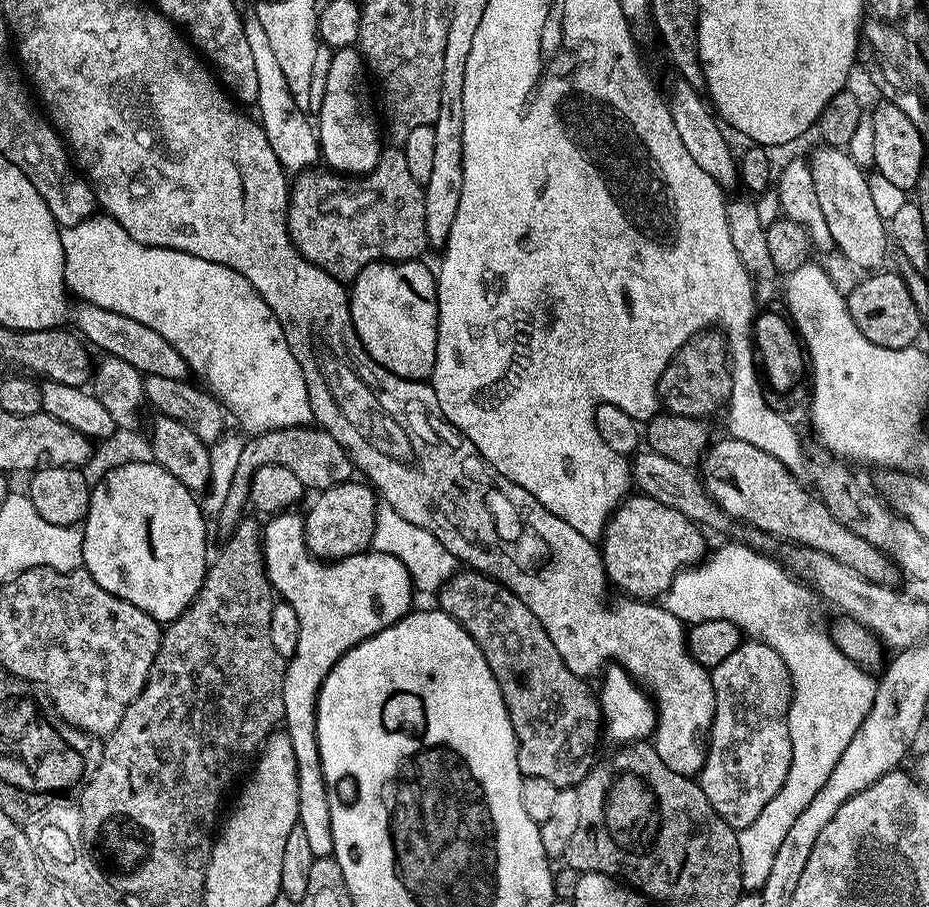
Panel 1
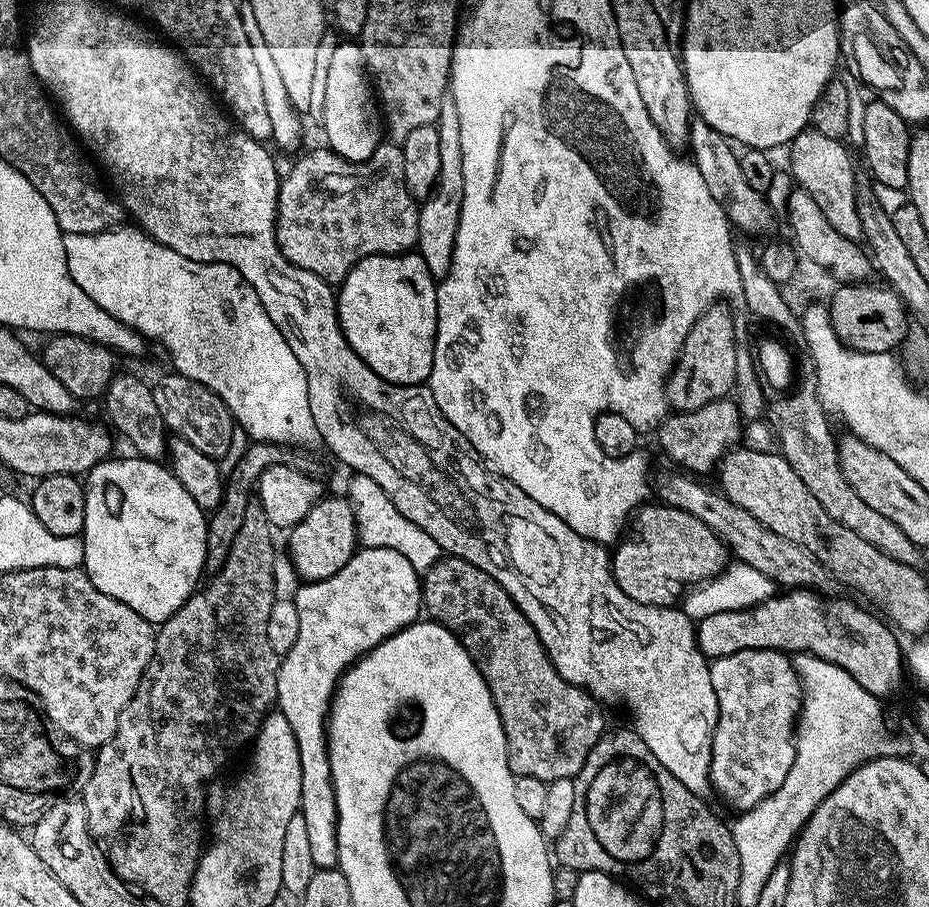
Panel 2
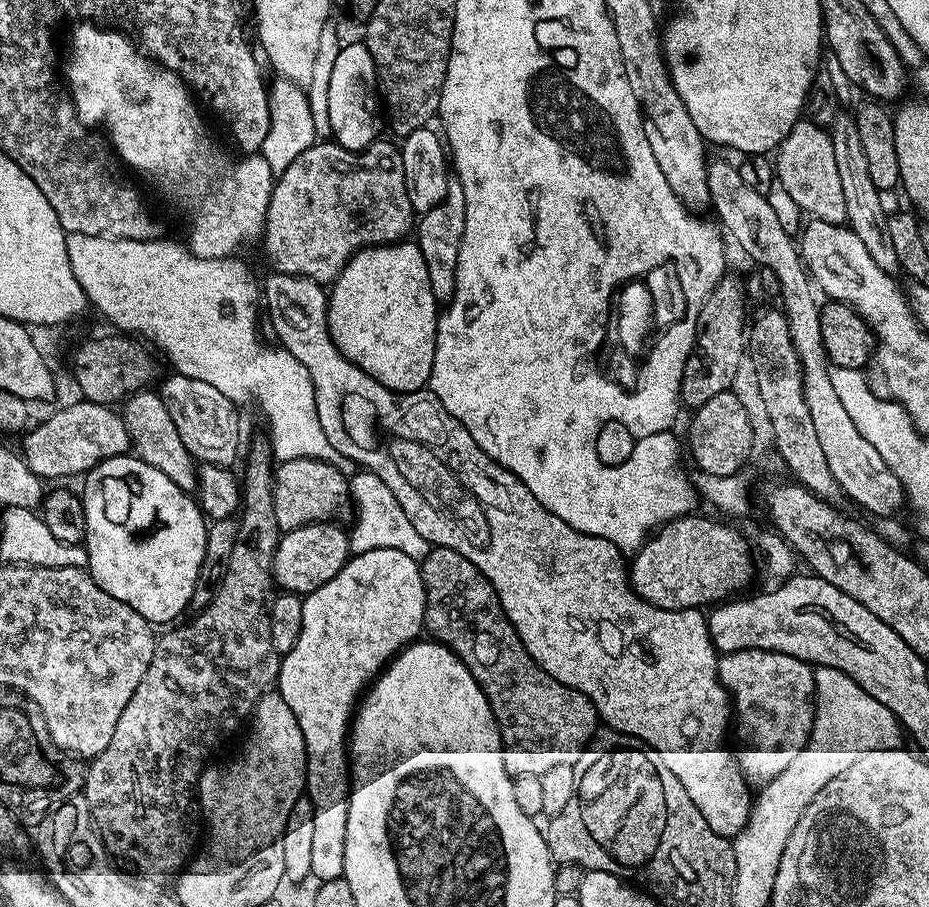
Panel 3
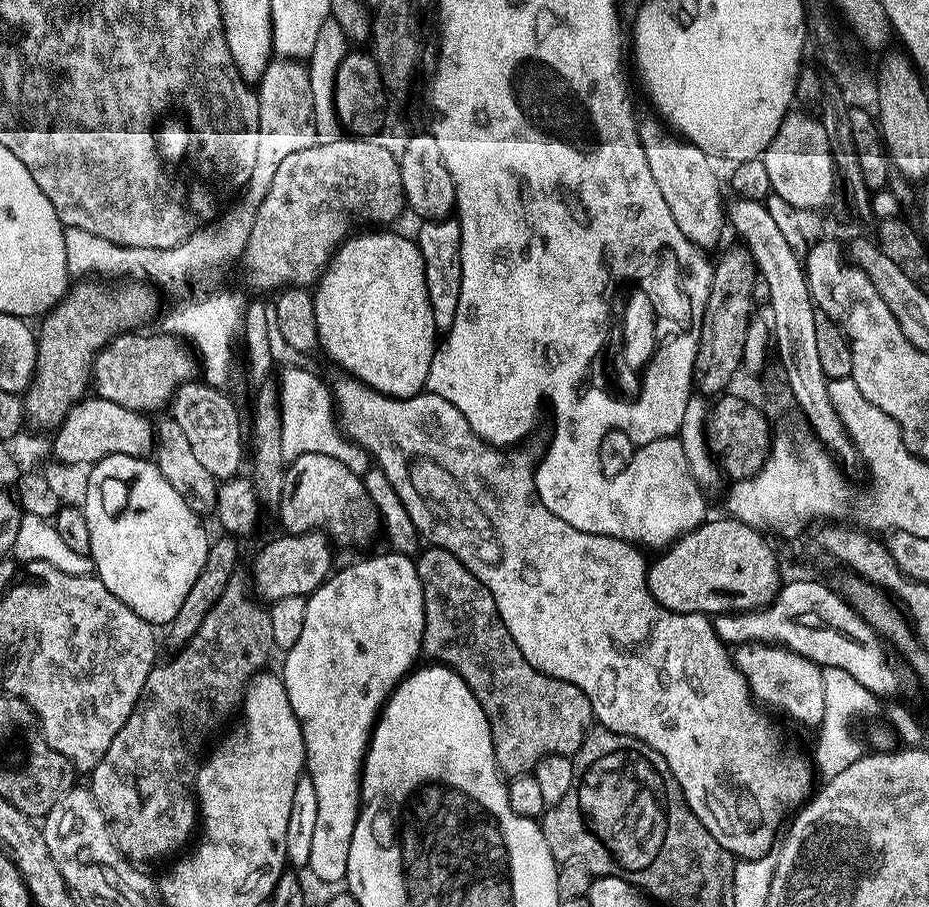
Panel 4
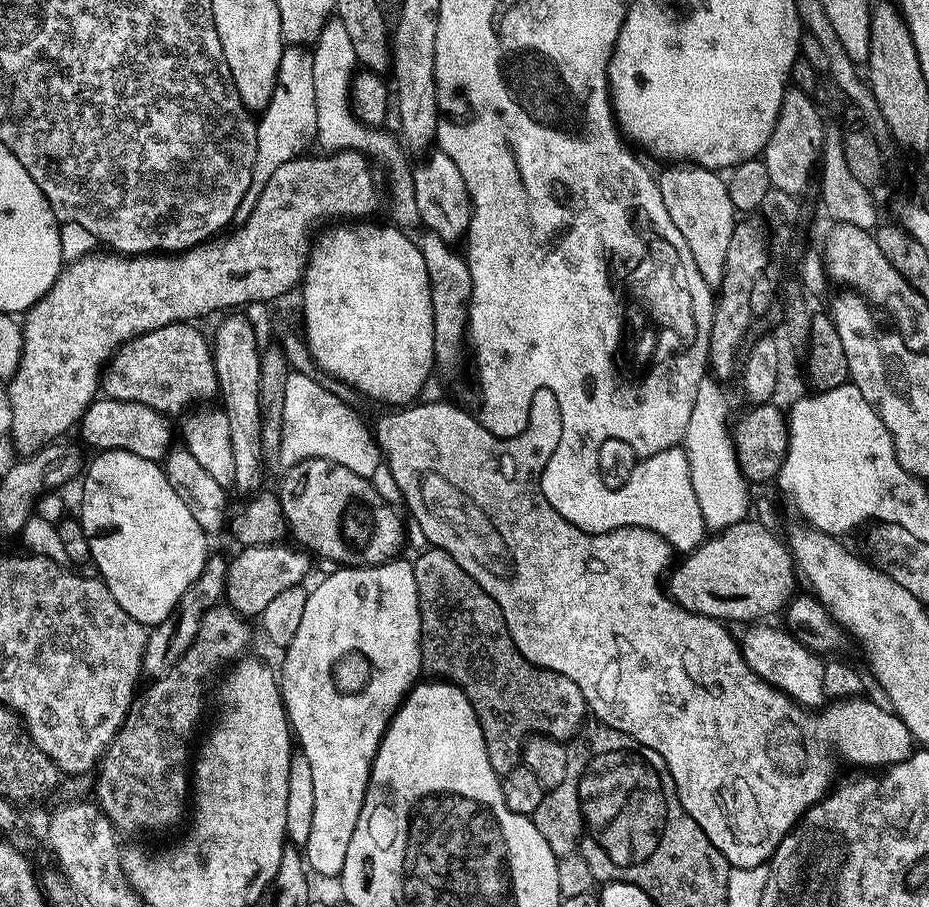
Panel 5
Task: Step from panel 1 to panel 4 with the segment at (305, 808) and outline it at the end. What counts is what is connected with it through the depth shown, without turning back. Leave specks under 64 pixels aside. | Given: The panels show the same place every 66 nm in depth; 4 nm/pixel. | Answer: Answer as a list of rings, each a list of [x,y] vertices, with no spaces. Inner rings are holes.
[[[387,550],[381,556],[360,560],[328,579],[307,597],[306,622],[298,642],[287,649],[282,679],[290,706],[304,735],[306,774],[313,780],[318,798],[318,820],[307,871],[324,884],[336,884],[348,874],[354,826],[360,813],[360,778],[364,754],[376,721],[396,685],[413,671],[424,642],[424,599],[416,561],[411,555]]]

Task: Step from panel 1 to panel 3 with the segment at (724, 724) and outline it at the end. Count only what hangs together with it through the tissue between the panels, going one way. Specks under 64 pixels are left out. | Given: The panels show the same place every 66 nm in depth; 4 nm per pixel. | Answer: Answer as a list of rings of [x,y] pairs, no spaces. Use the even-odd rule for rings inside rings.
[[[738,650],[719,657],[720,684],[728,691],[734,713],[734,732],[745,740],[744,749],[735,753],[740,772],[752,786],[769,784],[798,750],[808,747],[808,735],[816,717],[816,673],[813,665],[790,654],[770,650]]]

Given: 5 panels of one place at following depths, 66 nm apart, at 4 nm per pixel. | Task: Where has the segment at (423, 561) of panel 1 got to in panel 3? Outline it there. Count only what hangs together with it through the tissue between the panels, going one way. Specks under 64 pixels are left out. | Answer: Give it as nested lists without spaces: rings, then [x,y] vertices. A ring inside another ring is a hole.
[[[367,470],[357,471],[351,477],[350,491],[356,521],[348,532],[349,553],[366,554],[370,550],[402,550],[402,554],[410,554],[410,558],[418,562],[425,560],[430,551],[428,540],[422,538],[418,530],[414,530],[414,522],[406,518],[406,510],[398,506],[398,498],[390,494],[390,486],[386,486],[386,482],[378,478],[378,474]]]

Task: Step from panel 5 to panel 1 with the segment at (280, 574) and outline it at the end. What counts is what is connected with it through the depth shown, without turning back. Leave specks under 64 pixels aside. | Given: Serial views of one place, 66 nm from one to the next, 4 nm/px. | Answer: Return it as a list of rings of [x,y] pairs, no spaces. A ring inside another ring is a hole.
[[[349,482],[323,489],[304,516],[304,540],[317,560],[341,560],[369,551],[376,525],[378,496],[367,483]]]

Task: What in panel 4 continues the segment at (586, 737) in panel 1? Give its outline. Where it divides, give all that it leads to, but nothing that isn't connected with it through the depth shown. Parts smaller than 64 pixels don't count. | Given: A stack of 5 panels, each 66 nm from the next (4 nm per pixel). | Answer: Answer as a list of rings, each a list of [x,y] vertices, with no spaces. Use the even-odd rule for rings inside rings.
[[[435,546],[425,549],[424,553],[421,551],[415,557],[424,599],[422,652],[425,657],[428,655],[429,661],[455,670],[466,682],[474,698],[478,698],[492,731],[497,769],[505,777],[511,778],[531,773],[536,763],[548,753],[571,757],[582,746],[585,736],[593,727],[594,717],[590,701],[582,694],[582,690],[578,690],[570,682],[540,671],[526,655],[525,649],[516,645],[519,644],[517,637],[513,636],[510,630],[506,630],[488,585],[470,574],[470,570],[466,570],[466,566],[462,566],[462,562],[458,562],[458,558],[454,558],[454,554],[450,554],[446,549]]]

